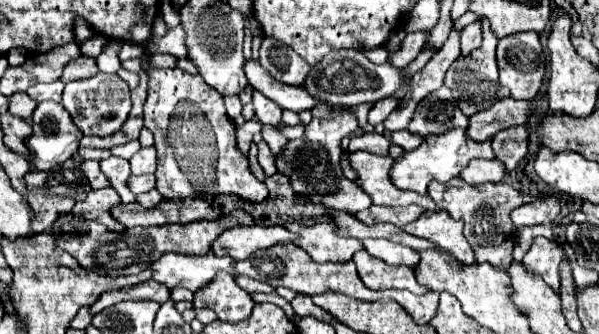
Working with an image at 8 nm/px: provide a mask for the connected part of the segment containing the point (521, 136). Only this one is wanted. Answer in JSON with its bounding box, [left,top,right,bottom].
[491,126,527,170]

